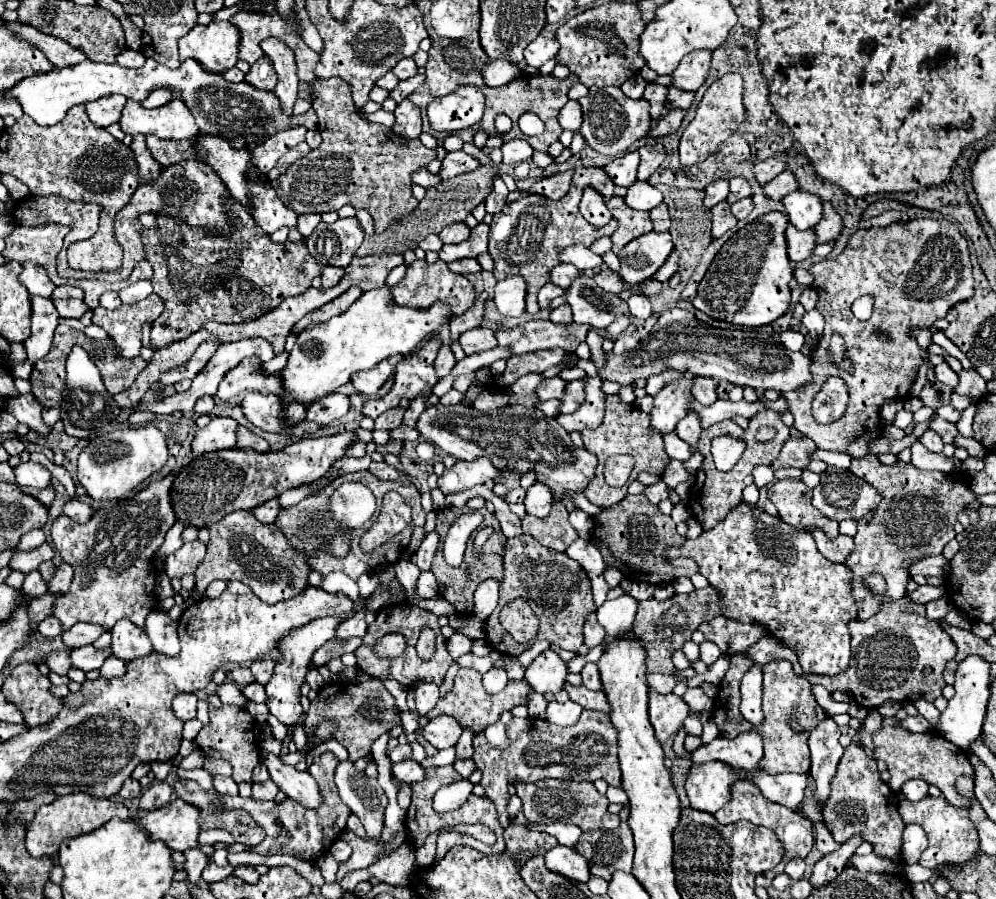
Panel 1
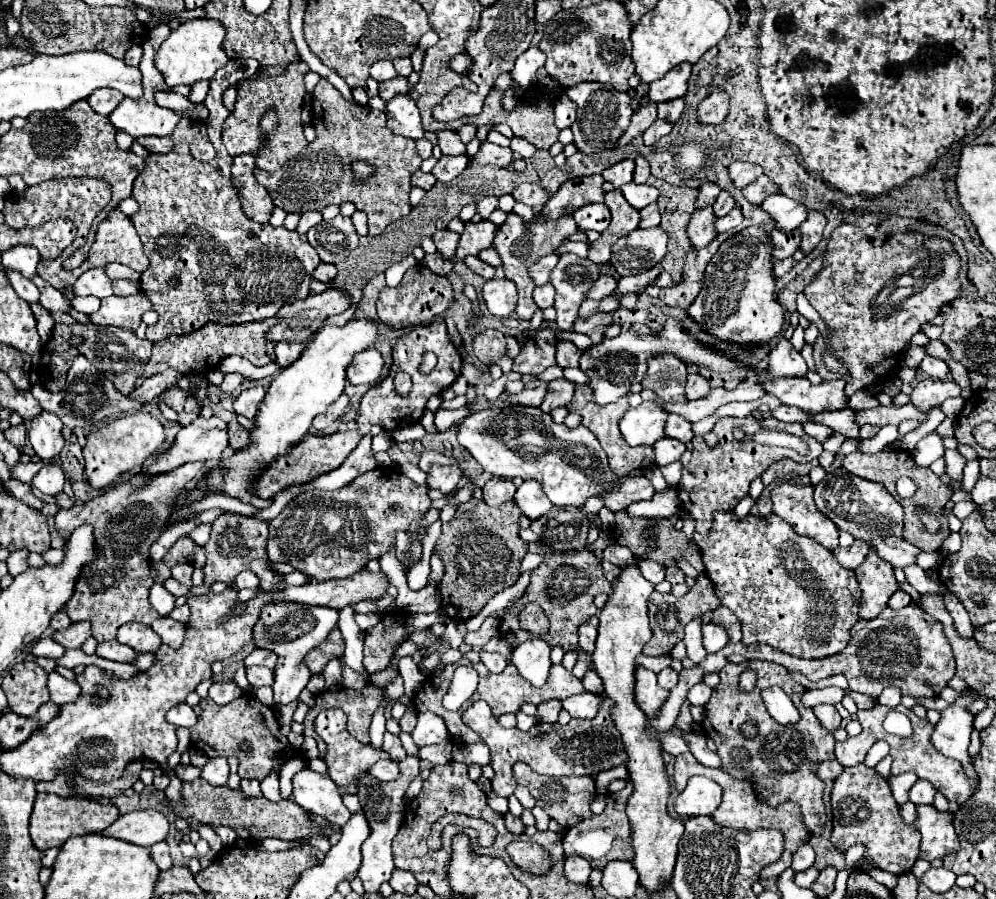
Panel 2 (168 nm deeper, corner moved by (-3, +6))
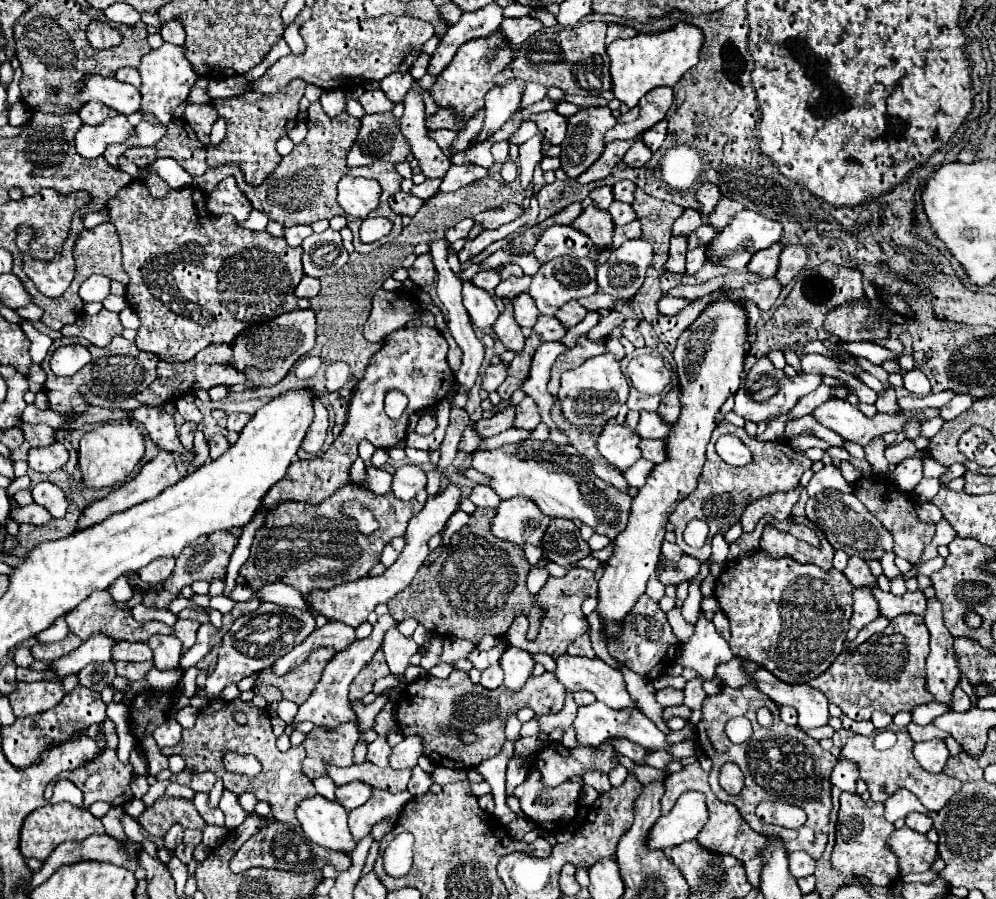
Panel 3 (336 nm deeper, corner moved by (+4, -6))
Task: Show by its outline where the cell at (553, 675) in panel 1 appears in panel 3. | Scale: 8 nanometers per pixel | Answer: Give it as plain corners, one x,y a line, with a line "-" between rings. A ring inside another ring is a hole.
506,647
500,667
504,669
504,685
512,691
518,691
524,687
524,683
532,677
534,669
534,659
528,651
516,649
516,647

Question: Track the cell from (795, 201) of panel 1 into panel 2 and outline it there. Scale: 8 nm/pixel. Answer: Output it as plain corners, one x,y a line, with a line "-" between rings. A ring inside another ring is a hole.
775,193
775,195
769,195
763,203
761,203
761,209
775,221
775,227
789,233
793,229
797,229
803,219
807,219
807,209
805,205
781,195
781,193

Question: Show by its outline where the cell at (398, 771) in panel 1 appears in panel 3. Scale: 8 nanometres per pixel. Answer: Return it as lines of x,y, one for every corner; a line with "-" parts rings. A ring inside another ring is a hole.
352,781
352,783
346,783
346,785
338,787
336,795
340,797
342,807
354,809
354,807
364,805
372,797
372,791
374,791
372,785
368,785
364,781

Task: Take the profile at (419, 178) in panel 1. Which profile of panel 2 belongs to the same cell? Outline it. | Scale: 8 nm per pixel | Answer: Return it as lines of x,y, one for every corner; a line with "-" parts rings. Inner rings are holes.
417,171
411,175
411,187
421,187
425,191
429,191
433,185
435,185
435,177
431,173
423,173
423,171

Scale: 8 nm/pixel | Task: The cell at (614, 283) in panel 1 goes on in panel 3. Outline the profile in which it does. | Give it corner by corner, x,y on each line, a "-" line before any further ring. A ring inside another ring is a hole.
568,301
564,307
560,307
560,313
556,313
556,317
560,317
560,321
564,321
568,327
574,327
586,317
586,313
588,309
582,307
578,301

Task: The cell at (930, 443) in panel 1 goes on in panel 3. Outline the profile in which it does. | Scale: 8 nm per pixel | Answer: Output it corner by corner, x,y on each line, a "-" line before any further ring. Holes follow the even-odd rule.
906,459
906,461
898,463
892,469
890,479
896,487
900,487
904,491
912,491
922,479
922,461
920,459

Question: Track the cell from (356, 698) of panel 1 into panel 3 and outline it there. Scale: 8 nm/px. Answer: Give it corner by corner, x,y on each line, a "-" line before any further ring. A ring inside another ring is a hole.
354,721
342,723
334,729
326,727
314,727
312,733
306,735
304,739
304,749
306,749
306,759
304,759
304,775
308,779
316,779
324,775
324,761
332,761
340,767
352,765
354,755
352,747
358,741
358,727

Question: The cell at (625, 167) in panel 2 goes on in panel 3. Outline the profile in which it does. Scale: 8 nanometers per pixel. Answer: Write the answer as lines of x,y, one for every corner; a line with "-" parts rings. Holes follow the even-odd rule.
610,185
592,189
592,191
590,191
590,197
592,197
594,205
600,207
600,209
608,209
608,205
614,201
614,197
612,197
612,187
610,187

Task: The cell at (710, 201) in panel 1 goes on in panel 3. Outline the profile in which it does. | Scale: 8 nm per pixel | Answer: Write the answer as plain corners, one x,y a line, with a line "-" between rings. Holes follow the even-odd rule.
686,209
682,213
680,219
676,219
674,227
672,227
672,233
686,233
690,235
692,231
696,231
700,225
702,225
702,215
696,211
696,209

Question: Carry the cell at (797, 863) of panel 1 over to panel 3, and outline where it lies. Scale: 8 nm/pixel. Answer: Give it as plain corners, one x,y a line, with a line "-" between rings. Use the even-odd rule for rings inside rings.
796,851
788,855
788,863
790,863
790,873
800,879
800,877
808,877
814,873
814,859
804,853
804,851

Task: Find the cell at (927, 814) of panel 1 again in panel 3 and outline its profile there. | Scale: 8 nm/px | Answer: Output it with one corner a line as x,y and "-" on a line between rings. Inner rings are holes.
906,825
890,835
890,847
898,855
902,875
928,871
938,857
938,845

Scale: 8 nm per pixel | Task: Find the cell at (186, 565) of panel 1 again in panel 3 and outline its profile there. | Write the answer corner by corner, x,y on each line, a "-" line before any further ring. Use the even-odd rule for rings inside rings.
160,557
152,563
148,563
144,569
140,569
140,579
146,583
162,583
170,577
170,573
174,571
174,557

